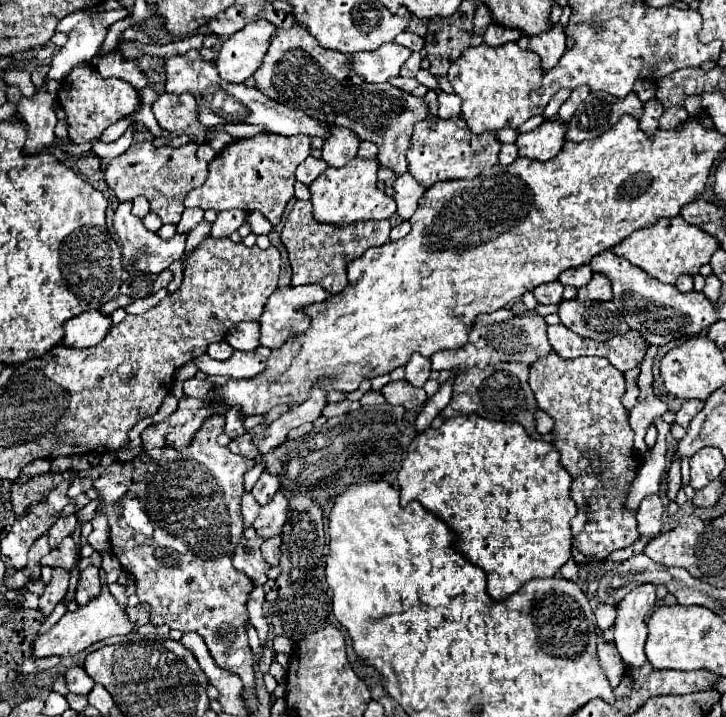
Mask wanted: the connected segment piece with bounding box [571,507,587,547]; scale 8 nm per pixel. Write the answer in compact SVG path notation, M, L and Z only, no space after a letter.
M582 507L578 509L577 515L571 520L571 531L572 531L572 546L575 547L575 537L583 531L583 527L587 520L587 509Z

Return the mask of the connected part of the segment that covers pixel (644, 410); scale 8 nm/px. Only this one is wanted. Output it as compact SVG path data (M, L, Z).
M651 345L644 356L641 364L641 373L639 374L641 395L637 399L637 405L631 409L631 421L629 421L633 425L633 431L635 431L635 449L637 449L637 453L641 457L647 453L647 445L643 441L647 425L653 423L657 417L661 417L667 411L665 401L653 393L651 368L658 351L659 348L657 346Z

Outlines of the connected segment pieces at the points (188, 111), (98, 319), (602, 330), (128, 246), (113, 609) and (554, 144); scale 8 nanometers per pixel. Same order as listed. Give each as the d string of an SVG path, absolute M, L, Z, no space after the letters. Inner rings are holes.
M161 93L157 101L151 105L151 109L159 125L171 133L183 133L199 123L197 101L191 93L183 93L183 95Z
M95 309L85 311L85 313L65 321L65 325L63 325L63 329L65 329L63 345L75 347L75 349L93 347L105 337L109 327L111 327L109 315L103 315L101 311L95 311Z
M561 301L559 303L559 317L565 327L585 339L607 341L617 335L629 333L629 325L625 325L621 313L613 301Z
M131 201L119 203L119 207L115 209L115 215L113 215L113 227L119 235L119 241L123 243L121 245L121 259L123 259L125 267L131 267L137 271L147 271L147 273L161 273L173 261L179 261L184 256L187 235L177 233L171 239L161 239L159 235L147 231L143 227L141 219L131 215Z
M103 585L99 597L95 597L93 601L89 601L87 605L79 607L73 613L67 611L47 633L37 637L35 645L33 645L33 649L35 649L33 653L35 653L35 657L49 657L49 655L69 657L69 655L75 655L75 653L83 651L85 647L93 645L97 641L107 639L107 637L131 633L133 627L135 627L135 623L129 621L129 617L125 613L125 607L121 603L117 603L117 599L109 593L107 585Z
M545 119L537 129L521 133L517 137L519 157L549 161L553 159L565 143L565 123L559 119Z

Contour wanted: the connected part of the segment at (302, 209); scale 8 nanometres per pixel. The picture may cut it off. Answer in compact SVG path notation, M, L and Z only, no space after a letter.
M297 201L289 211L289 217L281 231L281 241L289 253L289 263L293 269L291 285L319 283L329 293L341 293L347 285L347 263L361 257L365 249L387 243L389 231L391 225L387 219L359 221L355 225L321 225L313 217L311 201Z

